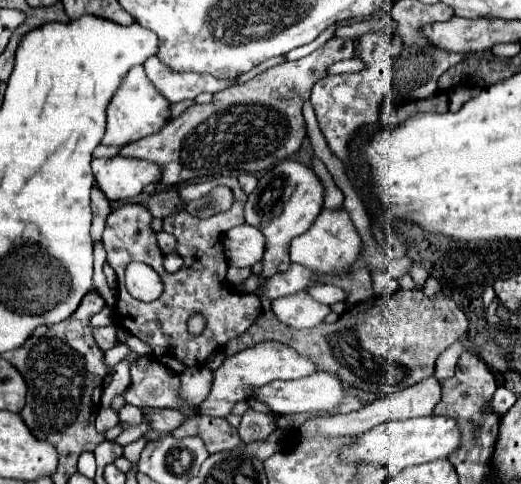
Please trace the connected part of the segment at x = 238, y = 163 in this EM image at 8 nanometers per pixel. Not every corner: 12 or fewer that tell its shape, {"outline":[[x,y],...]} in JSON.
{"outline":[[303,59],[191,105],[119,155],[163,187],[263,171],[299,149],[313,83],[349,59]]}

